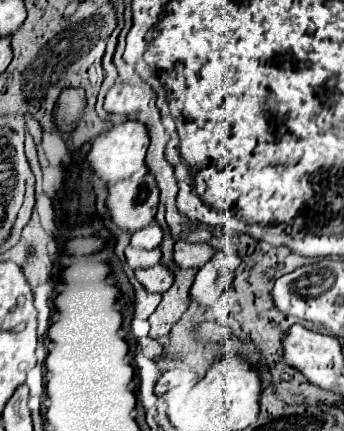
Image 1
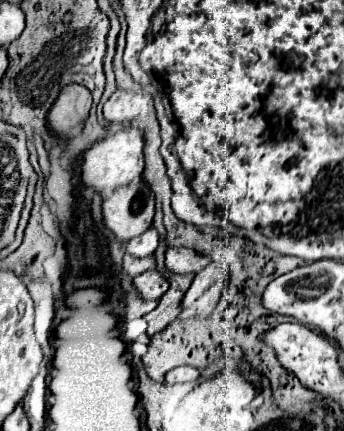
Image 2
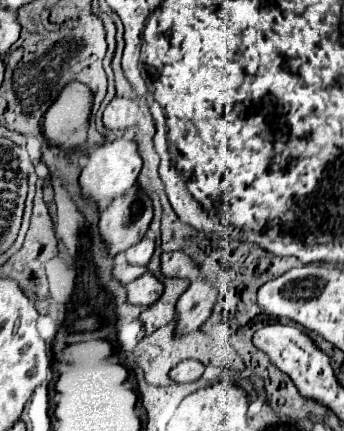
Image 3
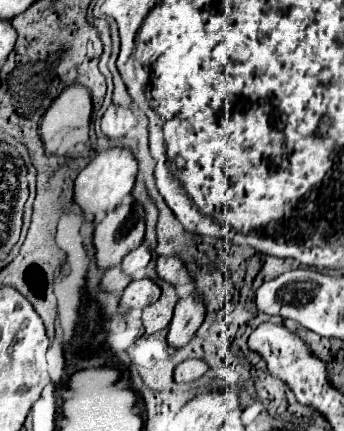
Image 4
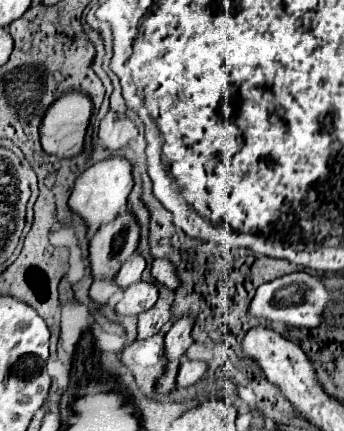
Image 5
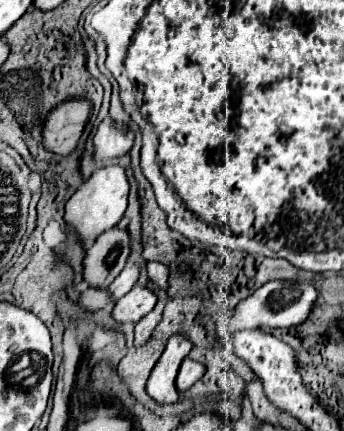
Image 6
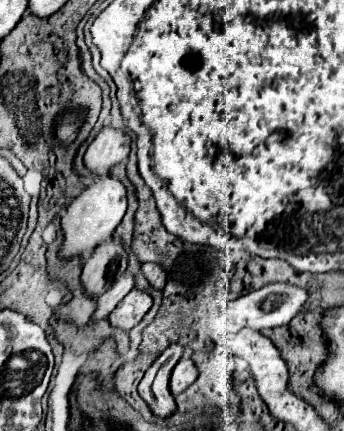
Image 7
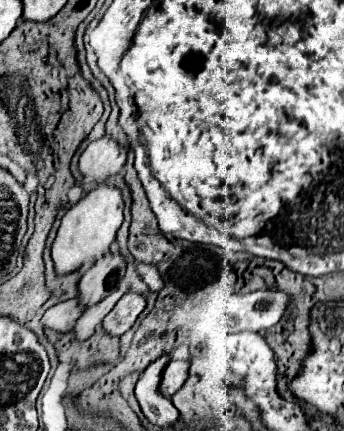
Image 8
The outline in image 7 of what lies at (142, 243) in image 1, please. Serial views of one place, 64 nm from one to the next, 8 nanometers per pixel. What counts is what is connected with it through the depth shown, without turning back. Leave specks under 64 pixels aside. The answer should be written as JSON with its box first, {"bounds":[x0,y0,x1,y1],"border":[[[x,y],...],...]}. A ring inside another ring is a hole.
{"bounds":[94,272,134,320],"border":[[[126,272],[120,280],[116,280],[98,300],[100,300],[100,308],[96,308],[94,312],[94,320],[100,320],[100,318],[106,318],[114,308],[116,304],[134,288],[134,276],[130,272]]]}

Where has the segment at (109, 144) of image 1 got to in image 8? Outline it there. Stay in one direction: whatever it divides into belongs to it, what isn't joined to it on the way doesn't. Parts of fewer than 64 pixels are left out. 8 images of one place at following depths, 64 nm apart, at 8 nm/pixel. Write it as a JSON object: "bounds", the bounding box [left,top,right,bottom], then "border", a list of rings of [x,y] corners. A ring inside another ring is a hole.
{"bounds":[52,182,124,274],"border":[[[100,182],[96,188],[92,188],[86,196],[82,196],[64,216],[58,230],[58,236],[52,246],[52,260],[58,274],[68,274],[78,268],[86,268],[96,260],[96,256],[102,256],[110,250],[110,244],[116,238],[116,232],[122,224],[122,212],[124,212],[124,200],[116,186]]]}

